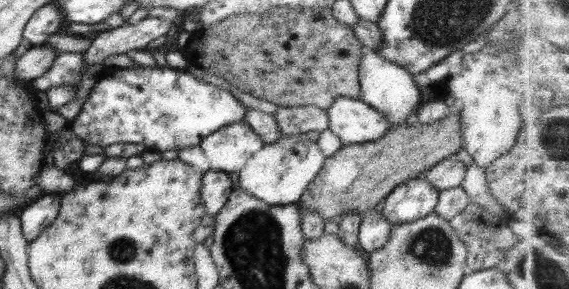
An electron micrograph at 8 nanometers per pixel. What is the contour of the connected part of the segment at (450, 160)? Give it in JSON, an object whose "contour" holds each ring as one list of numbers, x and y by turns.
{"contour":[[453,153,434,164,422,178,427,179,438,191,447,190,460,186,465,171,466,166]]}

